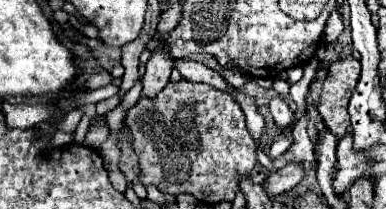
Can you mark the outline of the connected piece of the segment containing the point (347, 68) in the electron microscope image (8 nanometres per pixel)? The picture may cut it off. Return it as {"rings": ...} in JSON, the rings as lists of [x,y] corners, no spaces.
{"rings":[[[345,57],[329,67],[327,79],[323,83],[319,113],[327,129],[339,139],[349,133],[347,103],[351,99],[353,87],[357,85],[359,71],[361,71],[361,63],[357,59]]]}

